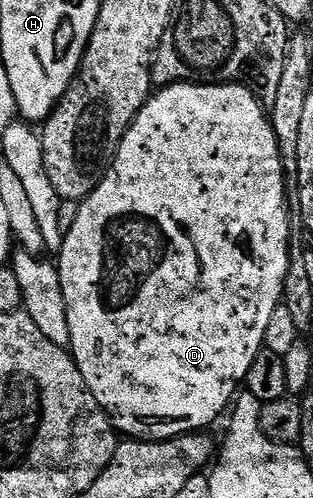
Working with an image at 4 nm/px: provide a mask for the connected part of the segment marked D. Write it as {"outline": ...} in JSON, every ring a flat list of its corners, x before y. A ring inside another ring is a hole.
{"outline":[[175,82,171,85,161,87,157,92,151,93,146,102,140,108,140,112,132,120,128,132,120,140,118,150,114,153,114,158,110,161,109,168,106,169,106,175,102,177,98,187,87,196,81,199,78,211,76,212,76,224,62,240,62,249,57,251,56,267,59,272,60,284,63,285,64,301,67,304,67,322,68,336,70,337,70,357,80,368,80,376,84,376,84,384,88,384,88,392,100,404,100,408,110,417,110,423,119,435,125,436,130,440,149,440,151,442,162,442,166,438,178,438,182,434,193,434,195,432,205,431,206,426,210,426,218,417,227,413,228,407,235,401,240,387,245,383,248,376,248,368,252,368,252,360,264,349,266,341,264,340,264,328,268,328,268,320,272,317,272,312,283,305,282,293,284,292,284,280,288,264,290,263,290,210,286,207,286,197,288,191,286,188,286,169,282,166,282,157,276,144,276,136,272,132,267,111,264,109,258,97,246,86,239,86,232,82,220,82,217,84,199,84,197,82]]}

